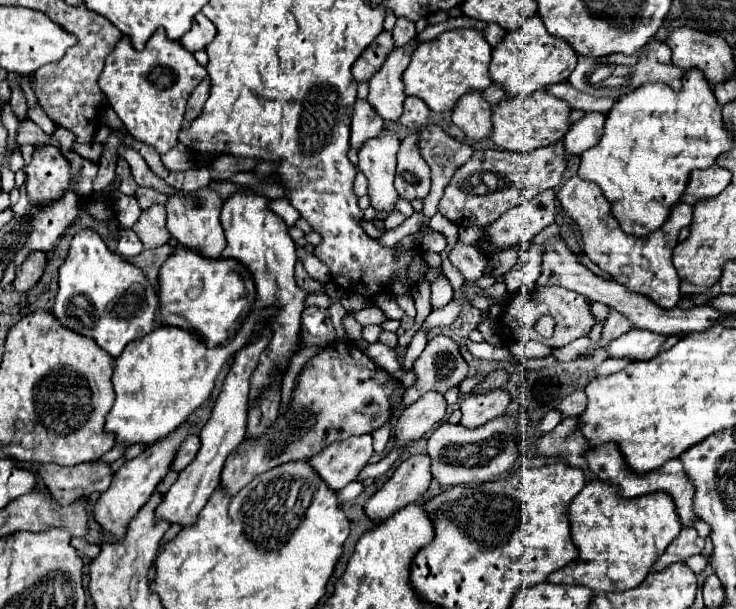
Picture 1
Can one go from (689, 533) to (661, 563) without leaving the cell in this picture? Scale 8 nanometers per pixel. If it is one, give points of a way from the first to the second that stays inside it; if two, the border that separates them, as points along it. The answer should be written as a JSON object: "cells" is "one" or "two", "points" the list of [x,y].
{"cells":"one","points":[[680,551]]}

